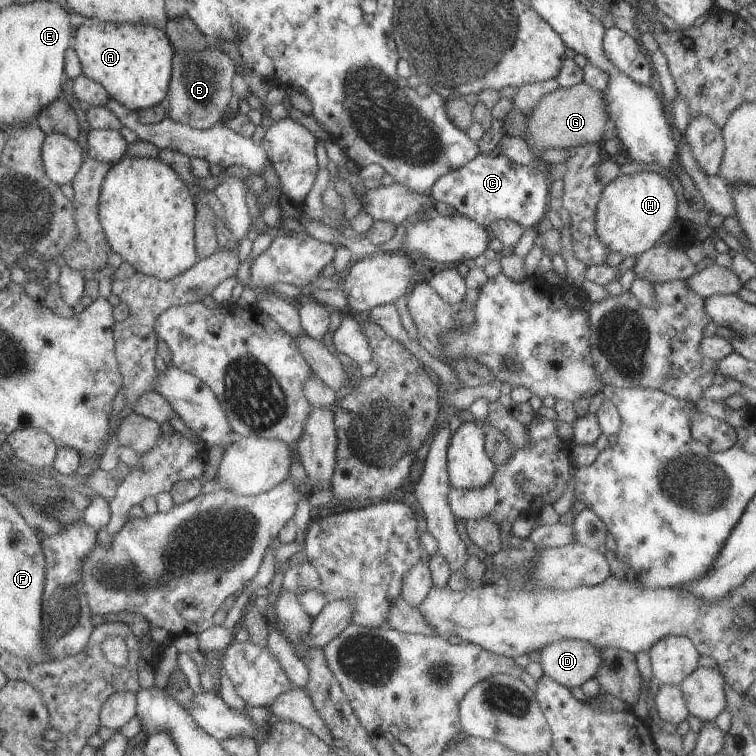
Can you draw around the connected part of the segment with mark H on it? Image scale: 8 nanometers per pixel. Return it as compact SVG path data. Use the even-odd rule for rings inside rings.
M652 172L616 176L601 191L594 212L594 231L610 251L635 256L651 248L675 222L677 199L671 180Z

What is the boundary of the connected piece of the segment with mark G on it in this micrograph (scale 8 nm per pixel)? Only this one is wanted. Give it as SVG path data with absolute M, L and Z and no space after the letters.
M577 83L570 87L557 87L555 91L544 94L534 110L525 117L524 141L531 155L539 157L546 149L568 149L580 147L587 143L598 143L601 135L609 126L608 116L602 109L602 92L593 90L588 84Z

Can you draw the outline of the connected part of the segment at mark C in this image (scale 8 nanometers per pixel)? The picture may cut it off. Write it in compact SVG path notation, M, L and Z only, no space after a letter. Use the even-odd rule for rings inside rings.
M479 153L469 164L443 175L431 190L434 200L441 200L457 210L457 213L476 220L489 228L490 224L501 219L509 219L522 227L536 226L545 217L545 206L551 196L547 190L547 178L537 168L516 164L503 154Z

